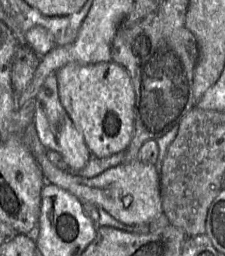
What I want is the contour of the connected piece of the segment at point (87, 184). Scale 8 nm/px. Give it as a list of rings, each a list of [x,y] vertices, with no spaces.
[[[47,152],[35,155],[46,183],[56,185],[73,194],[81,203],[91,203],[103,208],[112,217],[127,225],[149,224],[163,213],[159,174],[156,166],[137,160],[108,168],[101,174],[86,178],[78,172],[63,171],[51,163]]]

